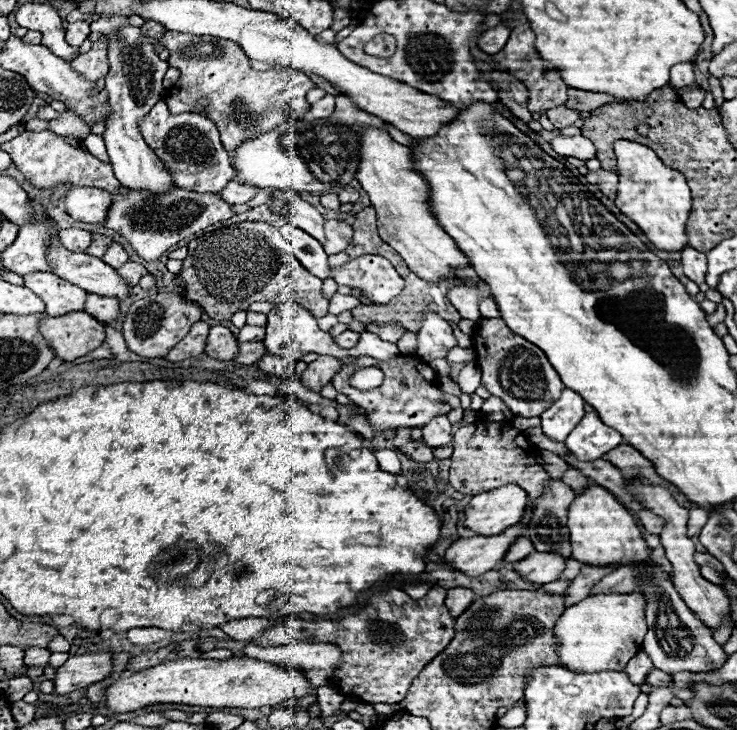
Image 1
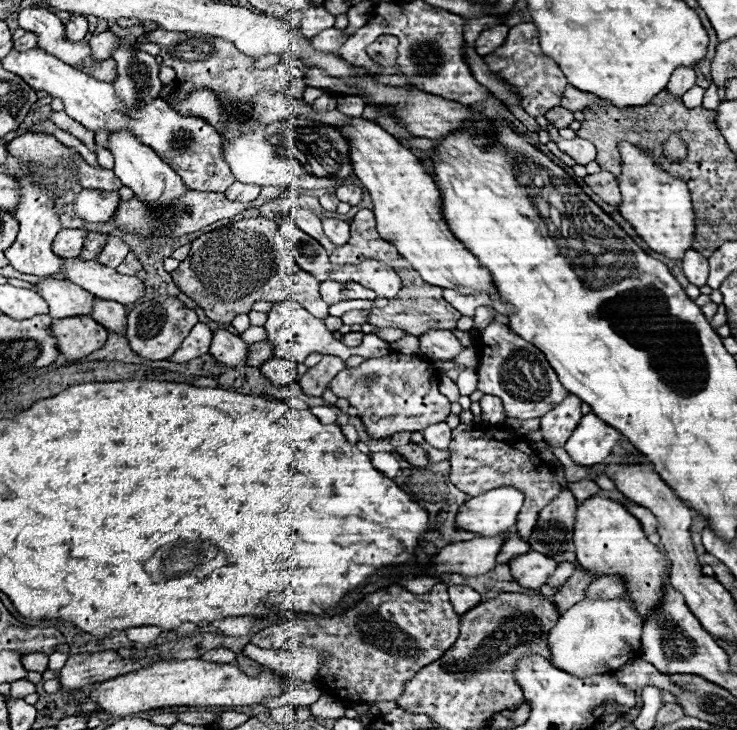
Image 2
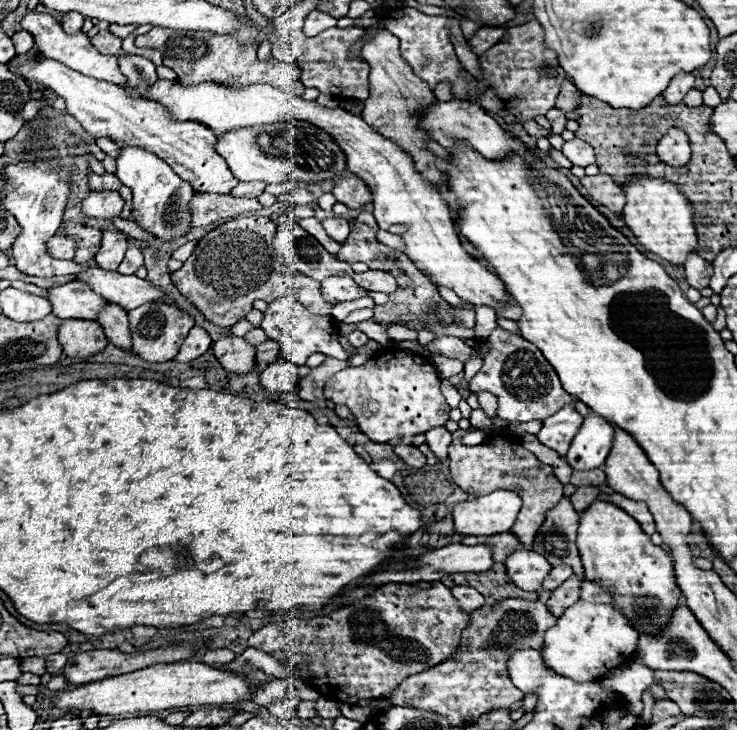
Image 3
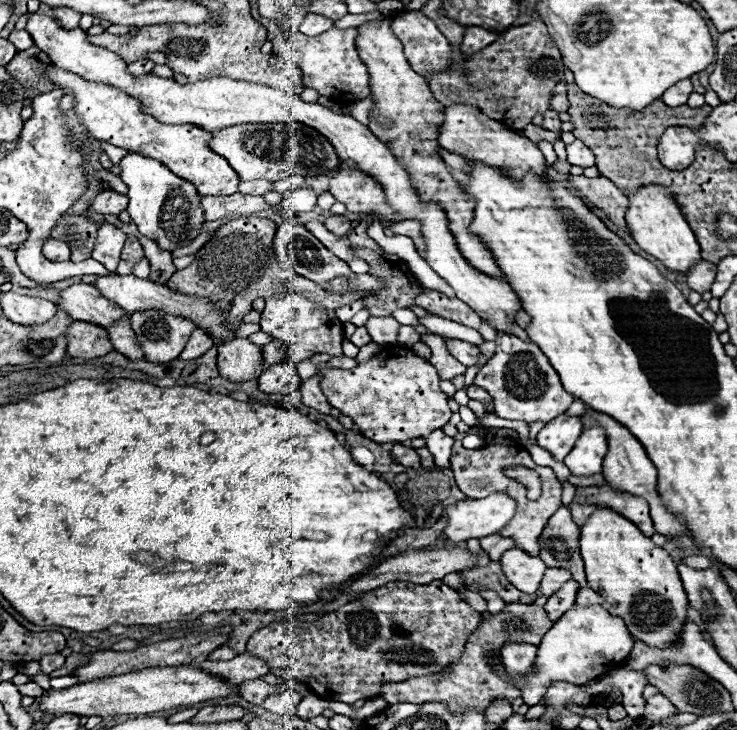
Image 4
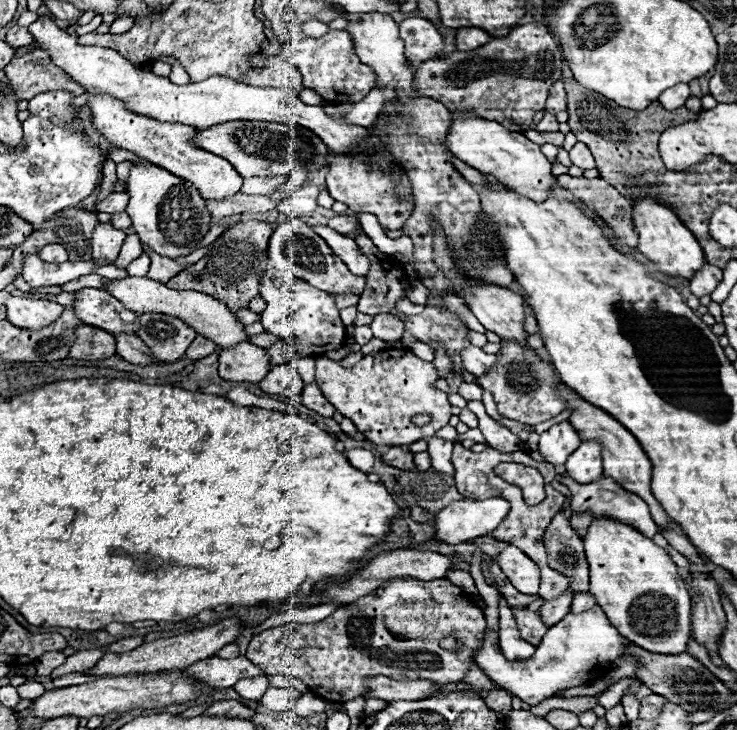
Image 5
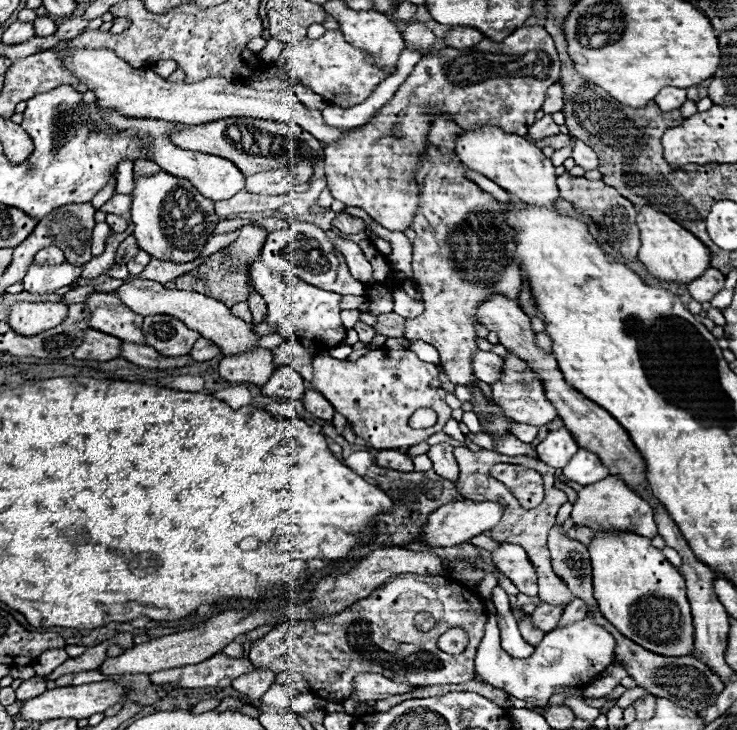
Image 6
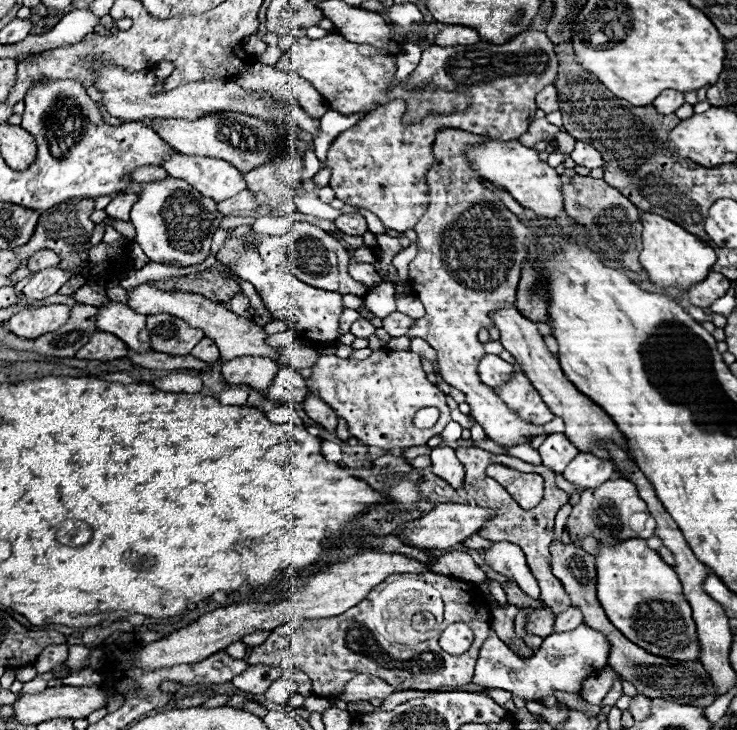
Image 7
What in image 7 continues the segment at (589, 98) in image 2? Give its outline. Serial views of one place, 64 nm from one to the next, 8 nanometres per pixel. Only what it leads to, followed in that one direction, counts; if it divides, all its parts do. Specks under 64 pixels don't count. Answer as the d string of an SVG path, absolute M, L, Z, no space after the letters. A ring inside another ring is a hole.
M554 86L544 88L544 90L538 94L536 102L538 102L538 108L540 108L540 110L544 110L546 114L556 112L556 110L560 108L560 106L558 106L558 90L556 90Z

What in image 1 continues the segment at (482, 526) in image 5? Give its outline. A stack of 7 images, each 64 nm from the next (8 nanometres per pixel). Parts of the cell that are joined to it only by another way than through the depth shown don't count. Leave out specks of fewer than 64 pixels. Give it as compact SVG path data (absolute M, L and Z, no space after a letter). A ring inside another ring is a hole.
M506 484L482 494L476 494L464 508L464 526L472 528L476 534L492 536L504 532L522 520L524 508L528 504L528 494L516 486Z

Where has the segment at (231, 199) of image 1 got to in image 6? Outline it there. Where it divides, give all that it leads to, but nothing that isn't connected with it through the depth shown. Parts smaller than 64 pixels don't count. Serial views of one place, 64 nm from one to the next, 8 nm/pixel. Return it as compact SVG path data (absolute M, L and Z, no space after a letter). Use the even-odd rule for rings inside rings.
M284 168L284 170L258 172L254 176L248 176L244 190L266 196L278 196L286 194L290 190L290 184L292 184L292 168Z

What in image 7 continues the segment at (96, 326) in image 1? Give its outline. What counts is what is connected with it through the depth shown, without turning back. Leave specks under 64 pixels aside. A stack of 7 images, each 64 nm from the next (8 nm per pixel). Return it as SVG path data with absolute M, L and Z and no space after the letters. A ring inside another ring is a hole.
M94 332L90 336L90 342L76 352L76 358L80 360L116 360L126 356L126 344L108 332Z

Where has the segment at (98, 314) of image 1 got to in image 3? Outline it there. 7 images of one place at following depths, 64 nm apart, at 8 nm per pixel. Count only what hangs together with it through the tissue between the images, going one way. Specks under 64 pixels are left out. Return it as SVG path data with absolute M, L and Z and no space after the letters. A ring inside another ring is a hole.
M106 304L98 316L98 322L106 330L110 342L114 342L120 348L132 348L132 336L128 330L128 318L124 308L120 308L118 304Z

